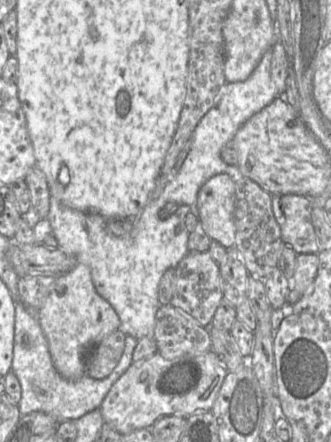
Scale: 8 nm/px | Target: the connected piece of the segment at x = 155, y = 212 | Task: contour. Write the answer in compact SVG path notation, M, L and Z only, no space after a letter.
M272 48L264 53L245 81L226 83L220 89L213 106L193 130L190 149L179 172L156 199L149 200L128 237L119 238L109 233L107 217L101 214L74 210L63 206L55 198L50 199L46 219L50 222L57 247L90 269L97 293L113 307L120 319L119 329L126 336L137 340L153 337L155 315L161 305L160 281L168 269L175 267L189 253L189 232L184 220L191 210L196 210L202 185L217 174L227 174L235 183L243 177L237 166L222 161L220 152L248 119L278 97L271 78L271 59Z

